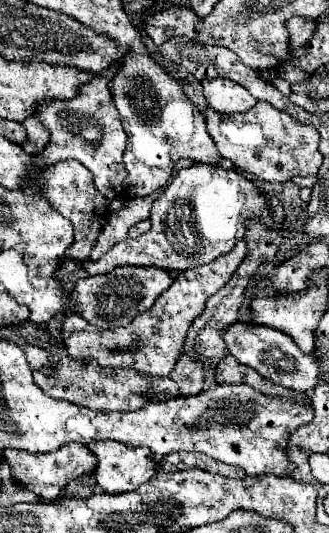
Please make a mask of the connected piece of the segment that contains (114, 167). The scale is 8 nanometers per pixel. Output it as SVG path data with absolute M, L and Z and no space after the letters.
M94 77L92 83L84 85L78 91L74 101L46 103L40 113L34 113L34 117L38 117L50 131L50 143L36 157L33 164L35 168L31 170L29 179L33 179L36 171L42 171L46 165L76 159L92 171L94 185L106 199L114 199L122 193L122 181L126 179L126 169L122 163L122 155L126 149L126 133L112 95L108 91L106 77Z

